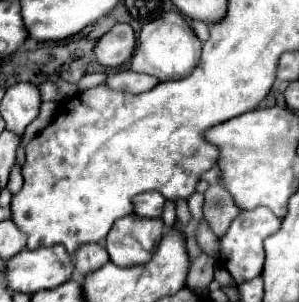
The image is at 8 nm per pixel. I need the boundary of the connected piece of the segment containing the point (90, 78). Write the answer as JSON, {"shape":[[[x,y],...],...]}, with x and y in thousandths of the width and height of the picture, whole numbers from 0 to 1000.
{"shape":[[[298,242],[284,248],[271,268],[264,268],[264,301],[284,301],[298,288],[318,288],[318,281],[338,281],[338,268],[351,268],[358,242]]]}

